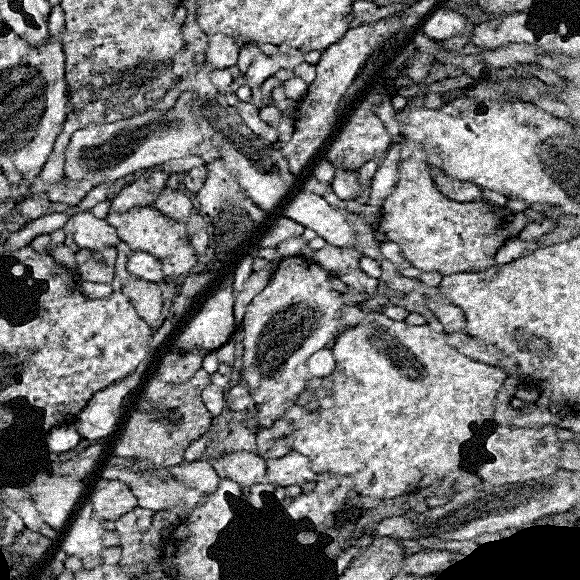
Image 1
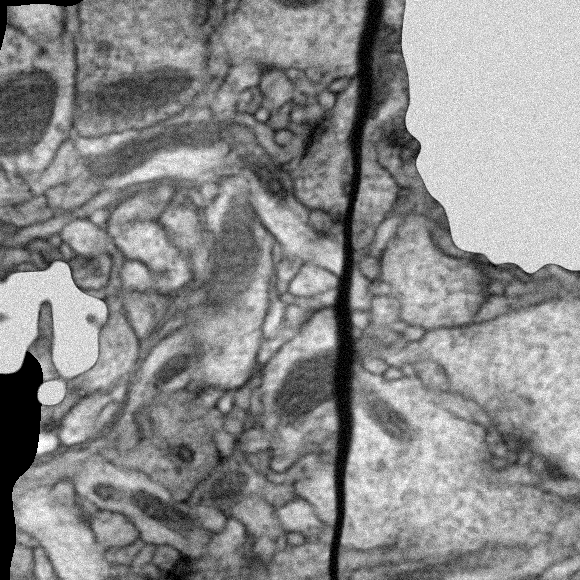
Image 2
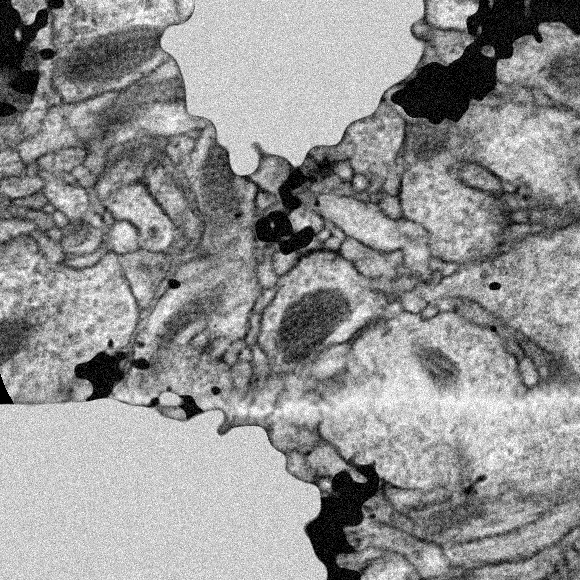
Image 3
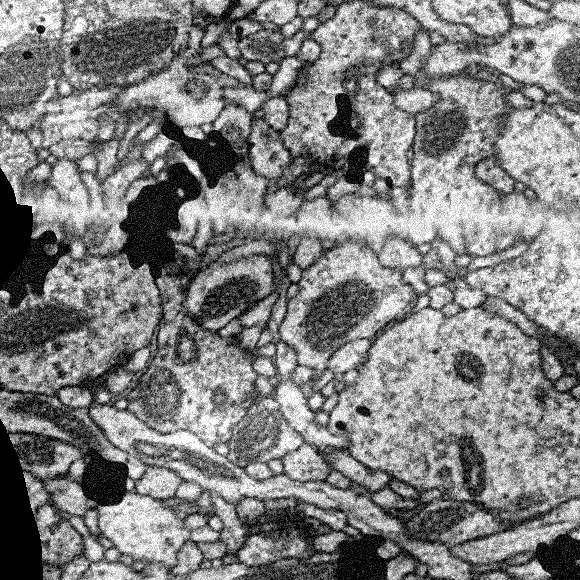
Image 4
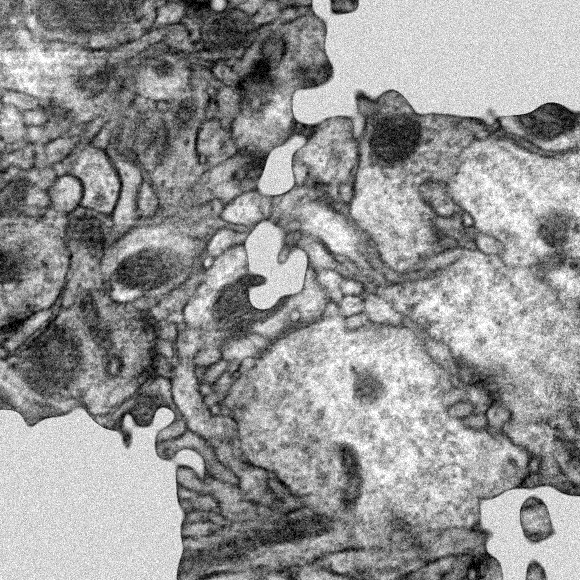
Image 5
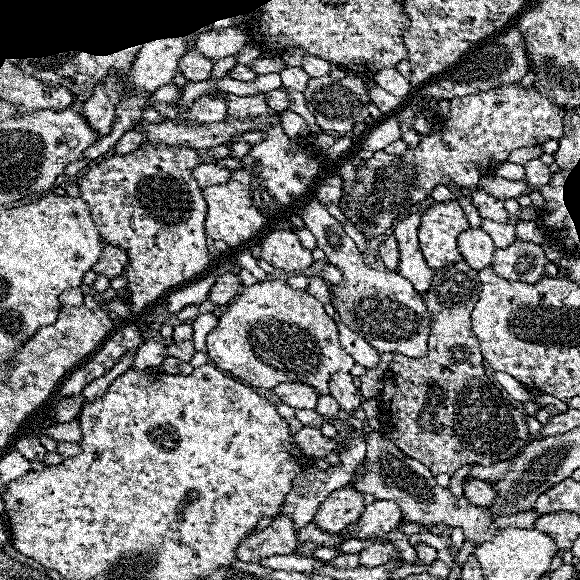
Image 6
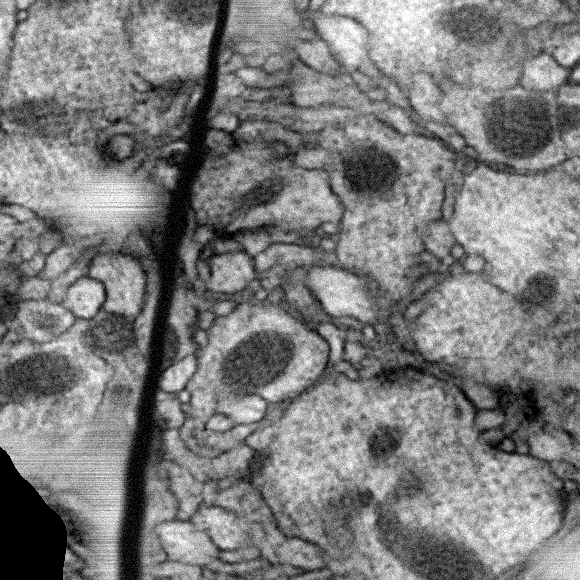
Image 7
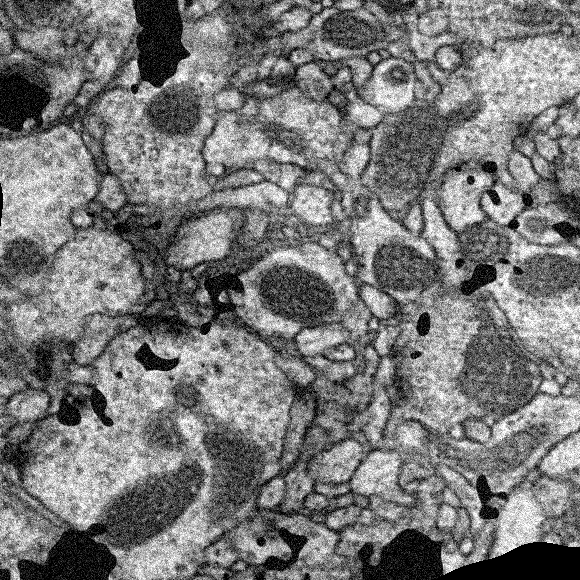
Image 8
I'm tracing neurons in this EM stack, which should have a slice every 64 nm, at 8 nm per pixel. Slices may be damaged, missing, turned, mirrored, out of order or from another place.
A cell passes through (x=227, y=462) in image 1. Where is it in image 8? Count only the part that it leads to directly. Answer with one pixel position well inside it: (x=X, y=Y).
(x=335, y=465)

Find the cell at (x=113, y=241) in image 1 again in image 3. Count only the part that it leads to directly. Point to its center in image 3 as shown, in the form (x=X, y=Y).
(x=74, y=202)

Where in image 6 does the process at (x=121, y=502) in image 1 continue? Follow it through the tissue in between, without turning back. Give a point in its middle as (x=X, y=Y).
(x=477, y=492)

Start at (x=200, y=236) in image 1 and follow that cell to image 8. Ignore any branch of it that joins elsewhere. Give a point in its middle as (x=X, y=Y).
(x=413, y=222)

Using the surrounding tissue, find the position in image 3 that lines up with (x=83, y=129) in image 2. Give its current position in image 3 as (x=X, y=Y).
(x=67, y=96)

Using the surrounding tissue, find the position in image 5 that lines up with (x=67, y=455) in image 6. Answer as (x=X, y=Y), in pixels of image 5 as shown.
(x=465, y=414)

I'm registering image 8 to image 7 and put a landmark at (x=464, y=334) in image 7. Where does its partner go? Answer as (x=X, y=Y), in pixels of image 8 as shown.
(x=97, y=289)

